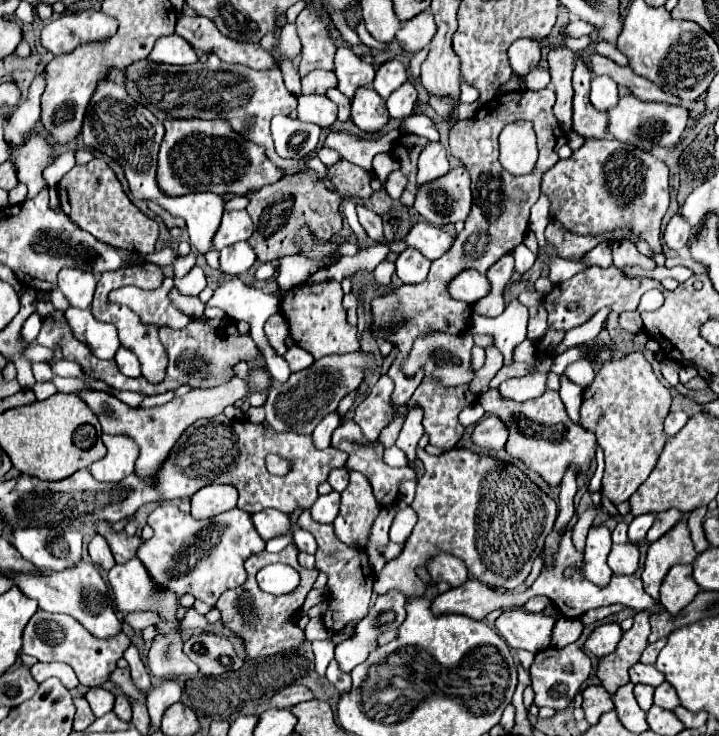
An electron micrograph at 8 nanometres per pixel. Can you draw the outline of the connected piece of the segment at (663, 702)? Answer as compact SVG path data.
M662 682L662 684L656 688L654 704L656 704L656 706L662 706L662 708L666 708L666 710L674 710L676 706L680 706L680 698L678 698L676 690L674 690L668 682Z

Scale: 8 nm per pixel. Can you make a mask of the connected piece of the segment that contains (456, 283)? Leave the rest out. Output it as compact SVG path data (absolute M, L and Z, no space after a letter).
M464 270L460 272L448 286L452 298L468 302L468 304L476 304L480 298L488 296L490 292L490 282L484 274L476 272L476 270Z

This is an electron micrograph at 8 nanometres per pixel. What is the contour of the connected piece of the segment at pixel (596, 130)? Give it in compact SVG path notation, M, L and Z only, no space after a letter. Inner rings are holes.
M578 58L574 68L574 132L584 138L604 138L608 114L600 112L590 102L592 72L588 64Z

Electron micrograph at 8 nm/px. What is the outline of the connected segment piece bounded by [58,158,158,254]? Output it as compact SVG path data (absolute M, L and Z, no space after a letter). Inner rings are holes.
M94 158L84 166L74 166L68 174L64 174L58 182L58 190L68 192L70 208L66 214L86 232L90 232L96 240L104 244L112 244L116 248L124 248L130 252L150 254L154 252L154 244L158 240L158 224L156 220L144 216L122 190L120 180L114 170L102 160Z

